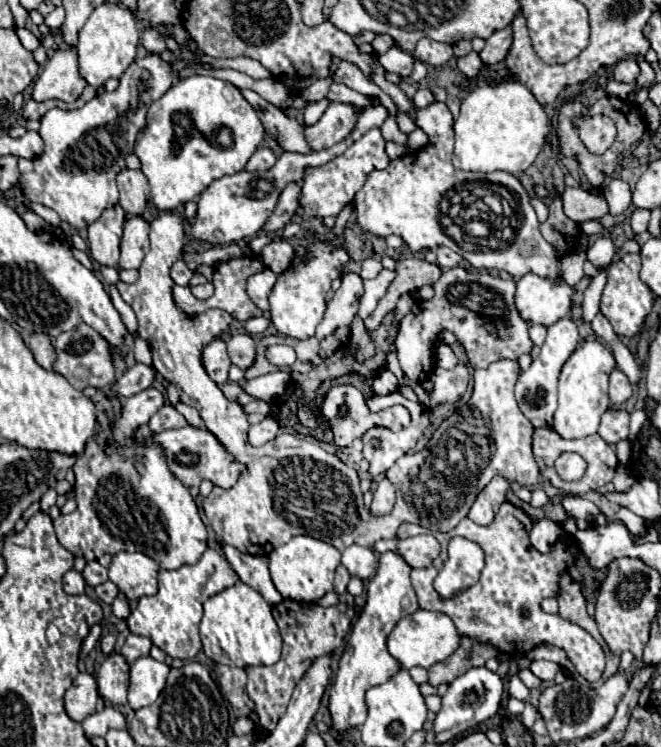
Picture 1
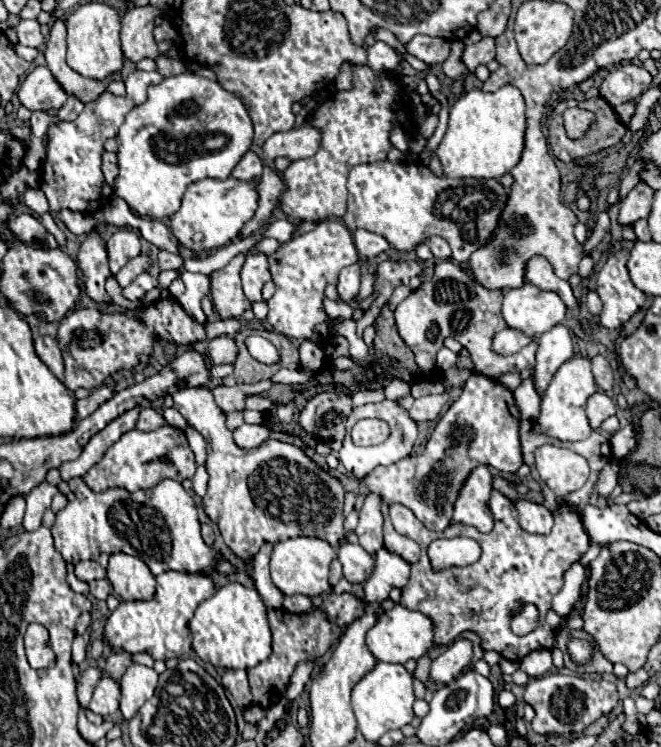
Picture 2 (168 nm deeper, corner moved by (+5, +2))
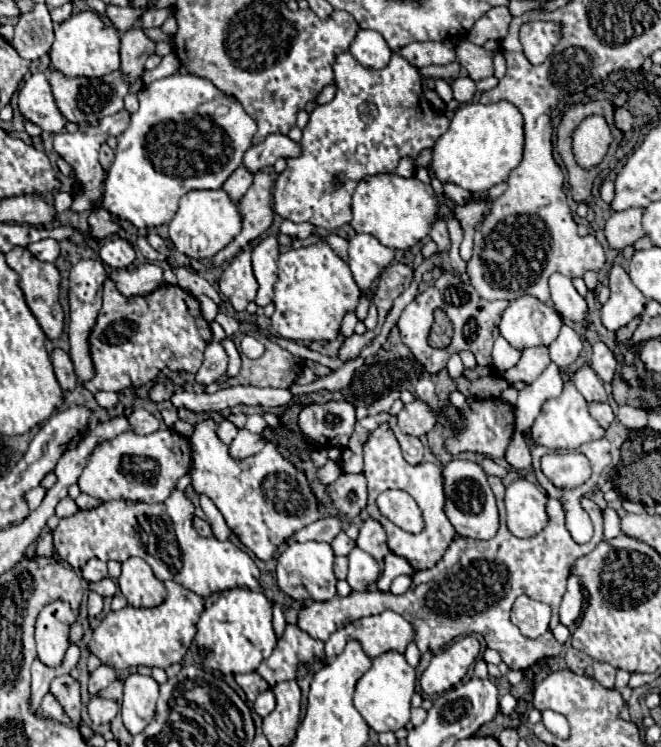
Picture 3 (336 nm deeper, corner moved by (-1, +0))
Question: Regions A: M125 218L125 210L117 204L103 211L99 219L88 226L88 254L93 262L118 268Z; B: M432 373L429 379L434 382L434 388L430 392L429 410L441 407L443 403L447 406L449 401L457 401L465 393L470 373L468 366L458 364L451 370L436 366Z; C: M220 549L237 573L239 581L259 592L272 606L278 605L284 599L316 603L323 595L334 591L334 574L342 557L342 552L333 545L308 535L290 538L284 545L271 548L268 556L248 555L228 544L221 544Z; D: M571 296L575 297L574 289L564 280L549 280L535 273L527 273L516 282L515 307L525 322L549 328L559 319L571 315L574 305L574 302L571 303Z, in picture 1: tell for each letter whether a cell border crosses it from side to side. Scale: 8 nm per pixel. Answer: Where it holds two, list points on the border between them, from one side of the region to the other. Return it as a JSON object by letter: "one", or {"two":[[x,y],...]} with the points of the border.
{"A":"one","B":"one","C":{"two":[[268,556],[267,567],[270,578],[276,590],[284,598]]},"D":"one"}

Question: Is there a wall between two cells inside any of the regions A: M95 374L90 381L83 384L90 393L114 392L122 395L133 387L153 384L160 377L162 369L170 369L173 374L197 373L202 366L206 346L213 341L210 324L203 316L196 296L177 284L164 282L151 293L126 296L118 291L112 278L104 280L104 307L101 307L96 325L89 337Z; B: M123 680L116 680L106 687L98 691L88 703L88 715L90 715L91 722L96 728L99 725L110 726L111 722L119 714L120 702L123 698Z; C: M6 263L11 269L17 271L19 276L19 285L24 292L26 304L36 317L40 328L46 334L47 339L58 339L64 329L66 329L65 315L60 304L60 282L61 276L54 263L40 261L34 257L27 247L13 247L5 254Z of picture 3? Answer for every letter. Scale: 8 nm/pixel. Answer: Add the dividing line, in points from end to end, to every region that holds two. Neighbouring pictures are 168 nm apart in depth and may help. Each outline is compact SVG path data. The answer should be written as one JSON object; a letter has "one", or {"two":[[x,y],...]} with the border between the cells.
{"A":"one","B":{"two":[[92,697],[97,695],[116,700],[119,703]]},"C":"one"}

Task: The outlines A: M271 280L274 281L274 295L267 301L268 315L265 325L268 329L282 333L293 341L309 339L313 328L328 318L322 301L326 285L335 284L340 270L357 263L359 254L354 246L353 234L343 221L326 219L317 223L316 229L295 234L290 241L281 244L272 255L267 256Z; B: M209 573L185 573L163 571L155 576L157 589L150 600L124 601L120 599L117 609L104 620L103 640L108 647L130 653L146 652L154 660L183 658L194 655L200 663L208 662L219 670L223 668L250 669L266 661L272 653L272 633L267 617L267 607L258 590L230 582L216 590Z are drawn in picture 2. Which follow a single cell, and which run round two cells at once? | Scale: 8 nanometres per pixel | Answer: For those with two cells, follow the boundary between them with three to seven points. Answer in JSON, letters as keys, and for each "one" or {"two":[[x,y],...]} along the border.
{"A":"one","B":{"two":[[217,590],[197,606],[189,620],[188,627],[191,634],[193,652]]}}

